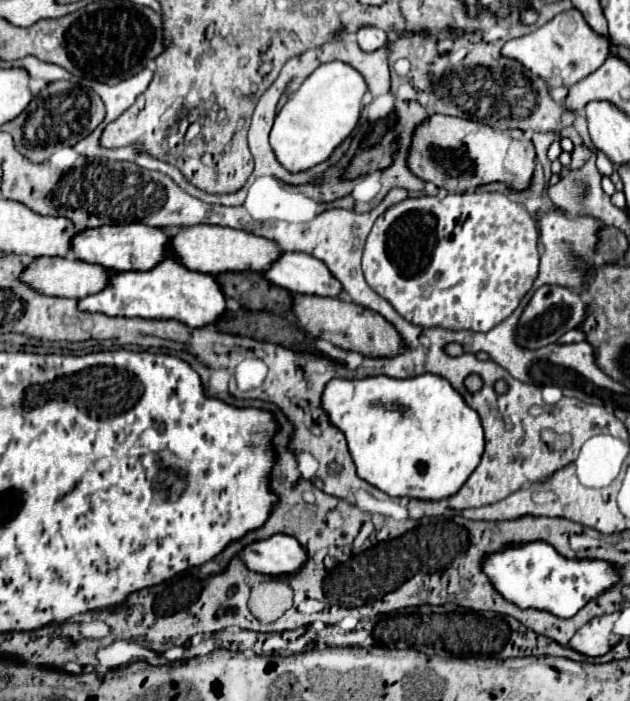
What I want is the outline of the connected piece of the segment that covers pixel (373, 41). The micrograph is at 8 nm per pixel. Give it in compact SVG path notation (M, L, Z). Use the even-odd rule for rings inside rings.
M364 27L356 33L356 37L358 37L360 49L364 49L364 51L382 49L388 43L388 35L382 29L376 29L376 27Z

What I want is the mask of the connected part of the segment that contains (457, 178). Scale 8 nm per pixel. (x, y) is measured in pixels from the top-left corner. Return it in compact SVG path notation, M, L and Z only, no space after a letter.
M434 115L424 121L412 141L408 167L422 181L430 181L448 193L468 193L488 183L504 183L512 191L526 191L534 175L536 149L518 129L500 131L470 119Z

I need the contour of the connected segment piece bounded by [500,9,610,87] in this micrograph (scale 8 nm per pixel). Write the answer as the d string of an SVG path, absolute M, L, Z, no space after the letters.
M578 9L564 11L546 25L534 29L532 33L506 41L506 45L500 51L502 57L520 61L528 71L544 79L550 87L560 87L560 85L570 87L576 81L588 77L606 61L608 53L610 53L610 41L606 37L596 35L588 27Z

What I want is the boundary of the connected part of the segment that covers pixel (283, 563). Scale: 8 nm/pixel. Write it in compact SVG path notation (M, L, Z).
M276 533L246 545L242 549L242 561L250 571L262 575L290 575L300 571L306 561L306 551L294 537Z

